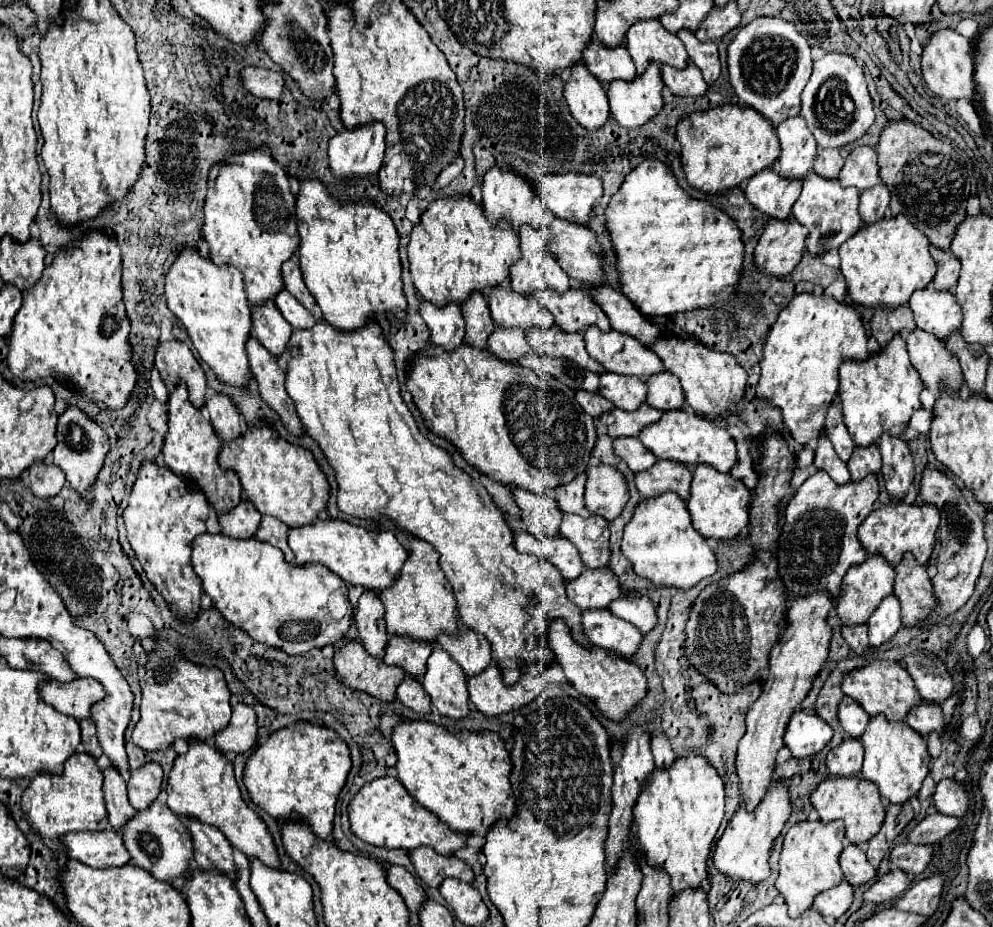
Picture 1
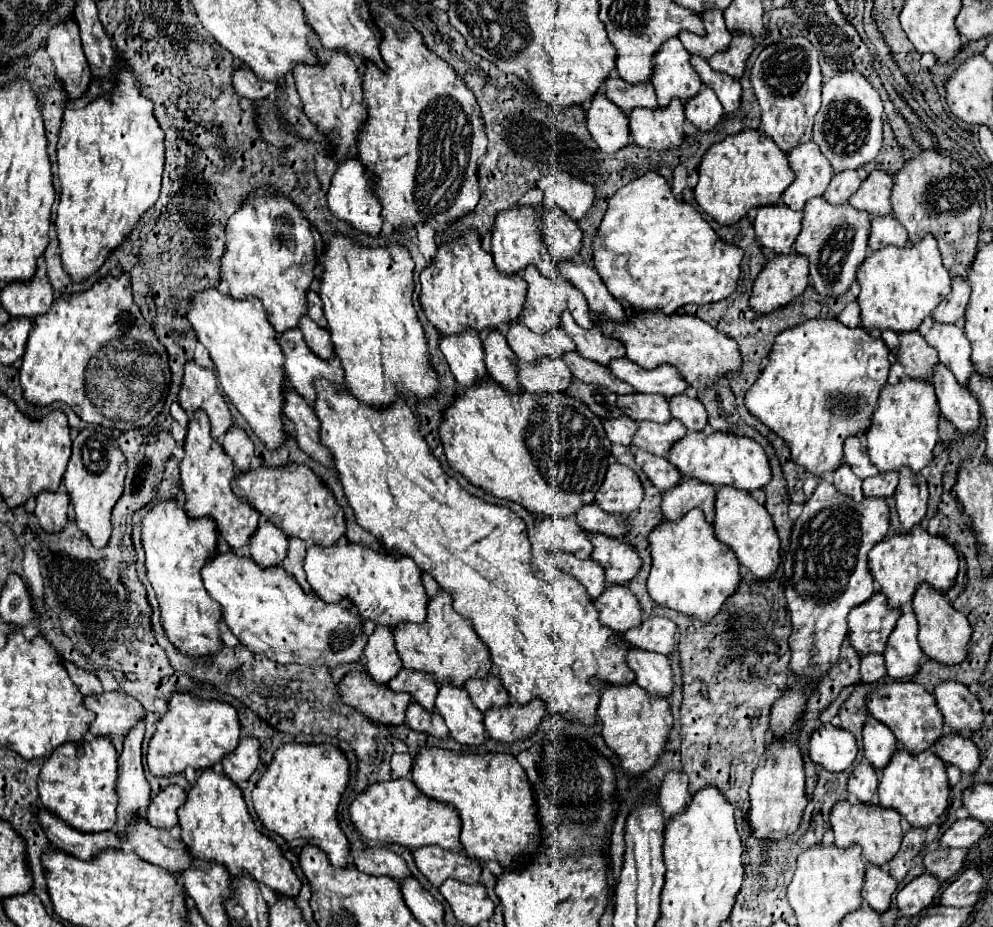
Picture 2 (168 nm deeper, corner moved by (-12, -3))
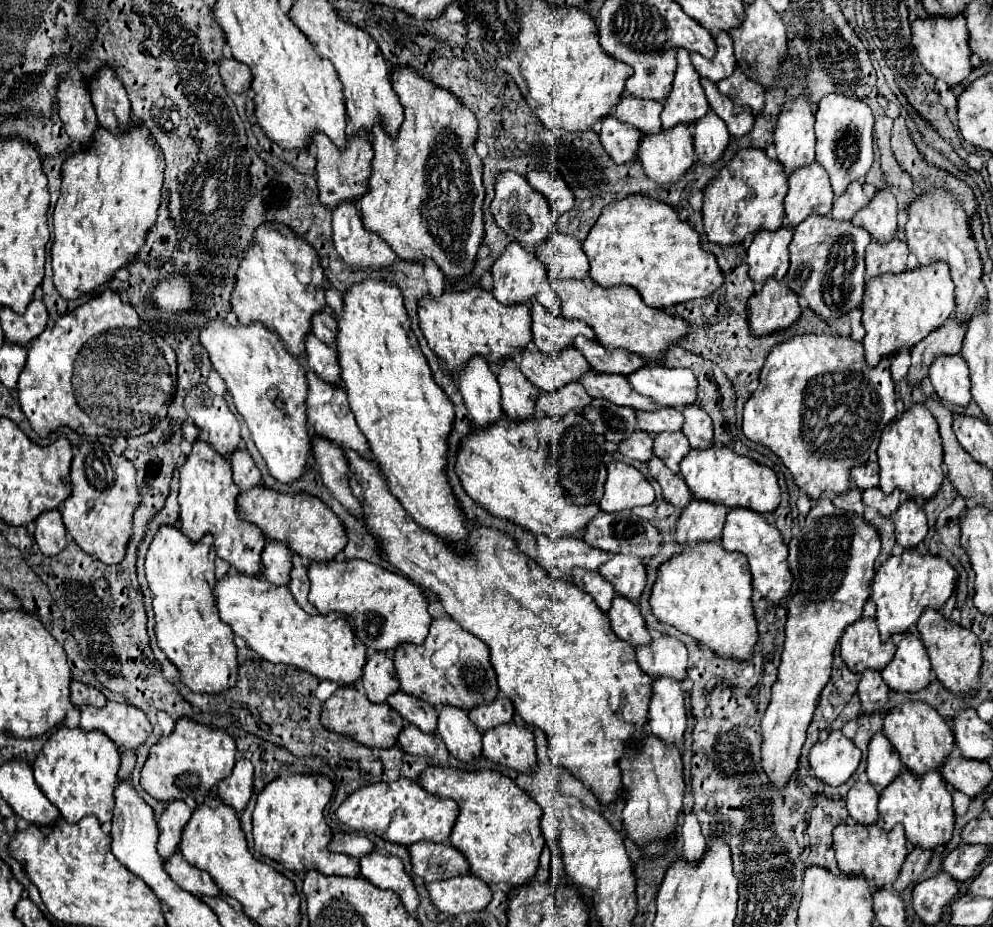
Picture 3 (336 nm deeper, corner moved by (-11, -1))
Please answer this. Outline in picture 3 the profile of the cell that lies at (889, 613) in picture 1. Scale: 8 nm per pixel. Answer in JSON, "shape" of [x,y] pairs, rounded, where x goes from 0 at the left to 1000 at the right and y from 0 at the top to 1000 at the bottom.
{"shape":[[[911,684],[905,690],[903,706],[887,729],[901,746],[925,746],[938,738],[938,714],[923,684]]]}

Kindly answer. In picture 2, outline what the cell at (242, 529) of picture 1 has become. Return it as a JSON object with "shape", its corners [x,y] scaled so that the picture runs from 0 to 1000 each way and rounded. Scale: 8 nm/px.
{"shape":[[[264,561],[260,565],[250,587],[252,600],[266,613],[284,608],[288,600],[288,591],[290,591],[290,580],[286,578],[286,574],[282,574],[282,570],[270,565],[270,561]]]}

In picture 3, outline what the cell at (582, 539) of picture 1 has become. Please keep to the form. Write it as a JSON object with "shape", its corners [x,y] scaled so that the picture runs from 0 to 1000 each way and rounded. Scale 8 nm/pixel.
{"shape":[[[617,598],[617,602],[603,613],[605,621],[617,630],[619,639],[633,647],[644,647],[648,641],[648,634],[652,630],[652,617],[646,602],[639,600],[627,600]]]}

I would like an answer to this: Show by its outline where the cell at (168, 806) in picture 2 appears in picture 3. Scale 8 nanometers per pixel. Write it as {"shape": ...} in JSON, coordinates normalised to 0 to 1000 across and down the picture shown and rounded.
{"shape":[[[176,863],[170,865],[166,876],[162,878],[158,891],[160,891],[160,910],[158,917],[162,921],[164,928],[172,926],[172,921],[180,919],[180,908],[182,908],[182,898],[186,893],[186,889],[192,882],[192,874],[186,865]]]}

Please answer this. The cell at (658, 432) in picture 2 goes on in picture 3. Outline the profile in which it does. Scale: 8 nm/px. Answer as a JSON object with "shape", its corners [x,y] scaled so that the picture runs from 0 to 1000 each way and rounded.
{"shape":[[[668,466],[660,470],[660,492],[666,494],[678,511],[684,511],[684,498],[694,490],[696,481],[688,466]]]}

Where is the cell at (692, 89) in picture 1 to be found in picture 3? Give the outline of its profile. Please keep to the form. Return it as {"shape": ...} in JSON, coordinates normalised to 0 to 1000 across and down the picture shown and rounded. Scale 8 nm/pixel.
{"shape":[[[714,121],[708,129],[700,134],[698,155],[702,170],[708,179],[720,177],[734,155],[734,142],[730,132],[726,132],[726,127],[720,125],[720,121]]]}

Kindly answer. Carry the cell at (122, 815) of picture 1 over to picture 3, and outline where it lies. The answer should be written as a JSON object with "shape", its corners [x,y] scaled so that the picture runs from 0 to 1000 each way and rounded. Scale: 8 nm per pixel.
{"shape":[[[174,921],[172,928],[166,930],[166,939],[178,956],[182,956],[194,967],[221,967],[221,958],[217,956],[212,945],[188,932],[182,921]]]}

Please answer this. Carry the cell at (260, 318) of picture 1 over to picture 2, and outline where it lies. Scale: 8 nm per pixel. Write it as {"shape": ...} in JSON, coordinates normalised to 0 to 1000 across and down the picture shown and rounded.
{"shape":[[[294,354],[290,358],[284,358],[280,362],[280,371],[286,380],[286,399],[290,406],[292,416],[306,427],[308,431],[316,431],[318,423],[316,423],[316,408],[324,406],[330,408],[332,412],[344,414],[346,412],[346,399],[342,395],[334,395],[328,388],[322,388],[322,384],[318,384],[304,365],[304,358],[300,354]]]}

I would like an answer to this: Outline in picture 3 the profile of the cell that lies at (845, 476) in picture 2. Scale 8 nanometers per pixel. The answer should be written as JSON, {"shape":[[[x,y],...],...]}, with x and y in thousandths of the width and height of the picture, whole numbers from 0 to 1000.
{"shape":[[[863,526],[855,529],[851,535],[841,535],[839,542],[841,542],[841,546],[845,546],[851,552],[859,552],[865,557],[869,557],[869,552],[871,552],[871,546],[867,542],[867,531]]]}

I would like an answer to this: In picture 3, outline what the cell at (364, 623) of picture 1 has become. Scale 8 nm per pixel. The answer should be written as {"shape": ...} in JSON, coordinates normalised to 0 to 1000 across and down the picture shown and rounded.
{"shape":[[[380,703],[374,710],[370,710],[370,716],[366,721],[366,744],[370,753],[378,759],[388,757],[390,751],[402,744],[398,718],[390,703]]]}

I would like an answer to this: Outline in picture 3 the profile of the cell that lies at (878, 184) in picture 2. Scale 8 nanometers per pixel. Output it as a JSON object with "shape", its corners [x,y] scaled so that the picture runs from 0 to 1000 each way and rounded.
{"shape":[[[885,205],[881,214],[861,231],[859,244],[871,246],[881,261],[897,261],[903,250],[903,216],[895,205]]]}

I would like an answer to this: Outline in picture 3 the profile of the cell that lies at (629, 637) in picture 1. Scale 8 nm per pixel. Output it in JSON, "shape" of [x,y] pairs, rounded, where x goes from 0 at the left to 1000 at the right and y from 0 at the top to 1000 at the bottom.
{"shape":[[[678,731],[658,734],[658,755],[654,762],[654,790],[672,803],[686,803],[692,787],[688,746]]]}

